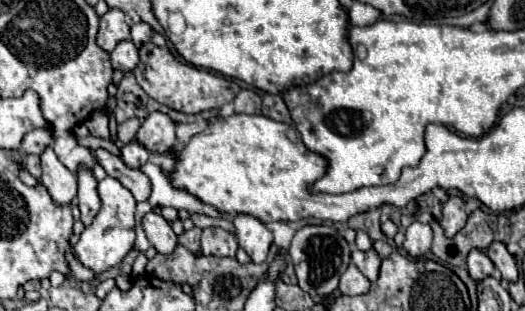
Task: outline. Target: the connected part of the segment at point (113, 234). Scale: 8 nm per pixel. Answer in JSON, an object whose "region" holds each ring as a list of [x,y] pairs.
{"region":[[[105,177],[99,181],[99,197],[101,197],[101,209],[93,223],[81,233],[79,243],[73,247],[79,261],[93,269],[95,273],[103,273],[111,267],[115,267],[133,247],[135,243],[135,199],[129,189],[125,189],[117,179]]]}

